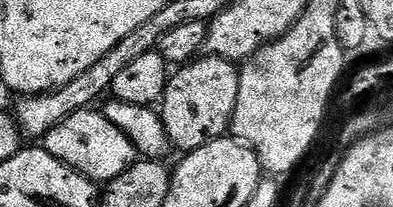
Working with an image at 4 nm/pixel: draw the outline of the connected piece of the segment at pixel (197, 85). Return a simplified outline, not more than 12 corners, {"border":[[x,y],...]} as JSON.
{"border":[[204,53],[158,104],[180,153],[225,138],[240,67]]}

